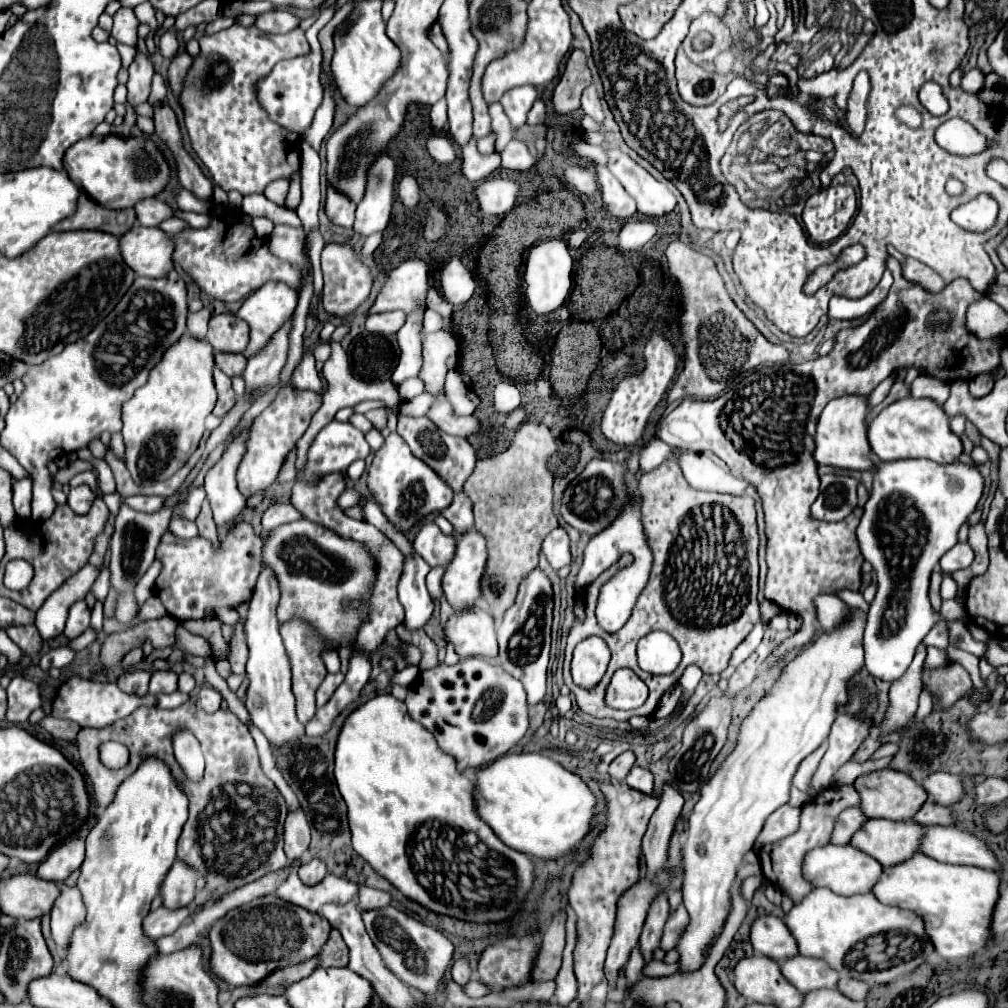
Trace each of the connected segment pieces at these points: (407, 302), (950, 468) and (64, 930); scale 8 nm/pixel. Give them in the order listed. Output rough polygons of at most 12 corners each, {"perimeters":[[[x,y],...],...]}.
{"perimeters":[[[409,258],[389,272],[367,314],[425,306],[427,266]],[[873,458],[865,668],[897,680],[927,588],[983,494],[975,466]],[[65,882],[51,908],[57,946],[69,944],[69,932],[81,922],[81,894]]]}

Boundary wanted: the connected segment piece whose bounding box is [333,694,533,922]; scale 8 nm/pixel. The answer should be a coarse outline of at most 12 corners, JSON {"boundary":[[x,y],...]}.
{"boundary":[[381,694],[337,736],[351,846],[433,912],[497,922],[531,856]]}

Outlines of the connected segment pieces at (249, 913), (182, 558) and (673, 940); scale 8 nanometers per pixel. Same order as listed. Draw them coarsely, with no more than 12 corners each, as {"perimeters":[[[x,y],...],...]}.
{"perimeters":[[[275,894],[211,926],[209,970],[255,986],[331,926]],[[237,520],[215,548],[161,538],[157,596],[203,620],[251,600],[263,540]],[[679,906],[669,916],[659,948],[671,952],[689,916]]]}

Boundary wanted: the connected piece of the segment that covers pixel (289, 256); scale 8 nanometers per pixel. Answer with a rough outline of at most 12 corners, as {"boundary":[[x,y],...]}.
{"boundary":[[277,224],[269,248],[305,278],[303,228]]}

